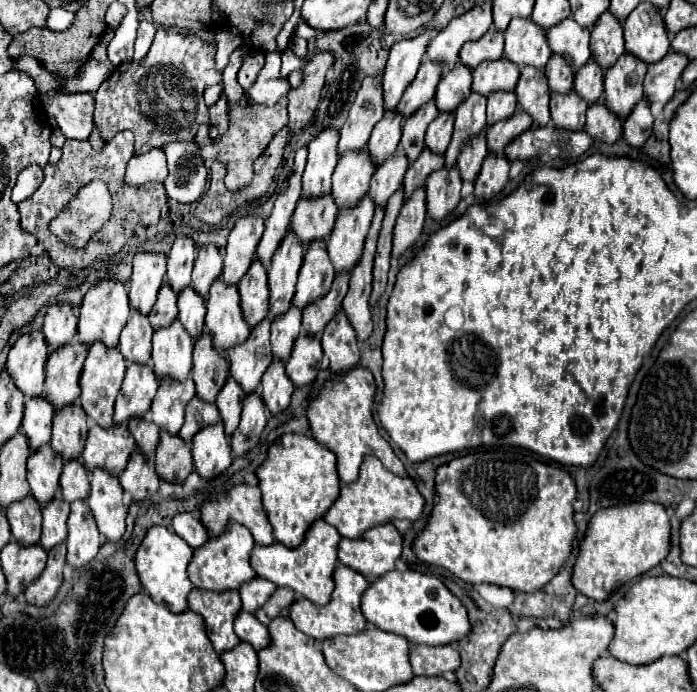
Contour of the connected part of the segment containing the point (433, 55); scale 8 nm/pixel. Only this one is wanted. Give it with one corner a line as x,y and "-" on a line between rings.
492,4
474,6
470,12
454,18
428,44
426,58
438,62
444,70
452,70
458,62
458,52
468,40
480,40
492,26

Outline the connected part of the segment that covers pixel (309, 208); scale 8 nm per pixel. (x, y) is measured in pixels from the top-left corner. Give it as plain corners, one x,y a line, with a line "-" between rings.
324,196
320,200
300,200
294,216
292,230
296,230
298,240
308,246
314,240
328,240
336,222
338,210
332,202
332,196

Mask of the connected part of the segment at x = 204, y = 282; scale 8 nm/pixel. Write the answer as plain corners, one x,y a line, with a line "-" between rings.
202,246
198,250
198,258
194,262
192,272
192,288
206,298
210,292
210,286
220,278
222,274
222,256
220,250
214,246

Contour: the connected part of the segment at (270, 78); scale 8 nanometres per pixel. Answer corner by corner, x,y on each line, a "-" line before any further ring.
272,52
268,54
266,64
258,74
258,80
246,94
262,106
274,106
288,92
290,92
290,84
286,78
280,76
280,52

